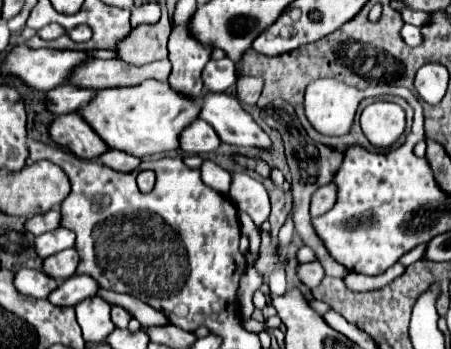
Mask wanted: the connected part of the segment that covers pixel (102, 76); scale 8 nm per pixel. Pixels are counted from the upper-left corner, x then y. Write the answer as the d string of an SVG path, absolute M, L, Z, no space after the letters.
M95 60L83 62L75 74L71 74L69 82L89 90L103 90L111 86L135 86L147 78L167 80L171 72L169 60L159 60L145 66L131 66L121 60Z

